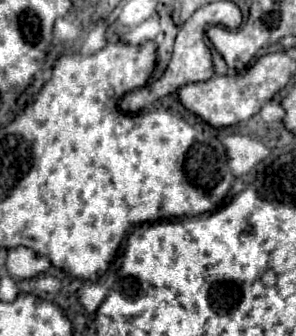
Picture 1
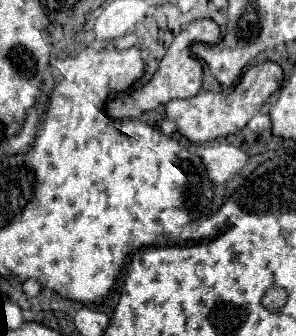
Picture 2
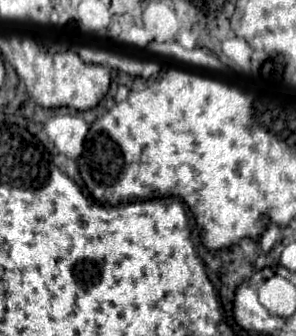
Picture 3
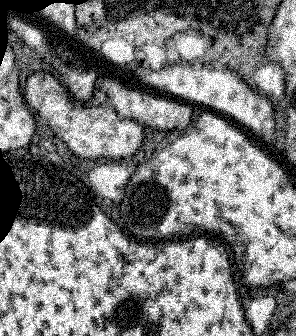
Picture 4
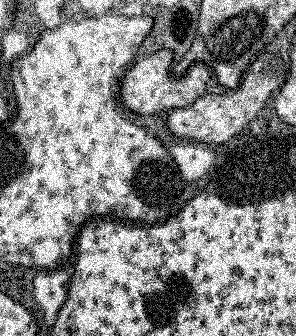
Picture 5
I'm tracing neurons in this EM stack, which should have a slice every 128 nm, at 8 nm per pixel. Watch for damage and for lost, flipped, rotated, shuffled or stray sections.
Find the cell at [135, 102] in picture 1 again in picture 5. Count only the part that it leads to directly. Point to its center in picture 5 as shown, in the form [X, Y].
[148, 89]

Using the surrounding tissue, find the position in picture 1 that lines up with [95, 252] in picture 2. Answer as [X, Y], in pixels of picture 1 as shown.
[90, 222]

